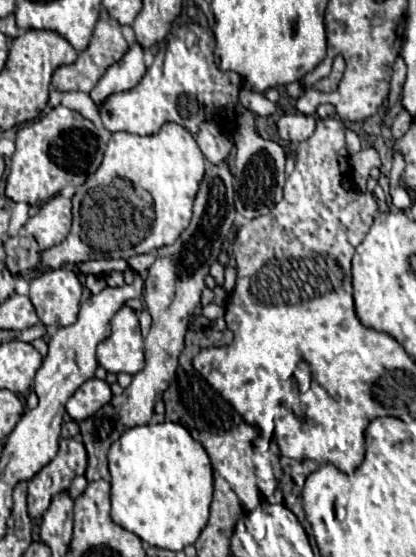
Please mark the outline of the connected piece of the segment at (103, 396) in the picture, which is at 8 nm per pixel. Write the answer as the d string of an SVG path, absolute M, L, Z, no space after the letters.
M87 380L67 402L67 414L81 422L111 402L111 388L105 380Z

